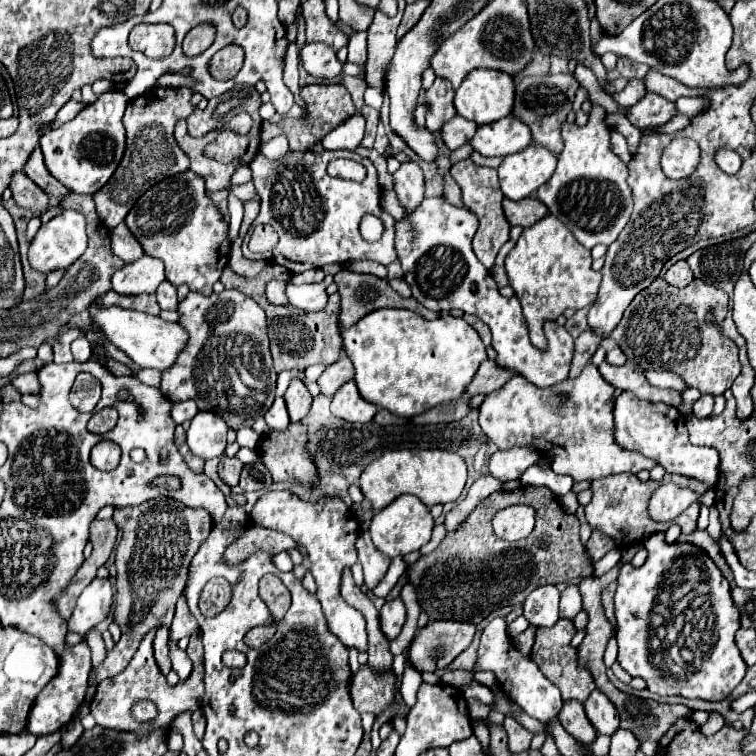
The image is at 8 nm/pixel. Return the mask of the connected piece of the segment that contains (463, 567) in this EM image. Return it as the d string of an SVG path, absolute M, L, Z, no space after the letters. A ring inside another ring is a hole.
M521 487L513 493L495 491L493 495L483 499L475 507L475 511L467 517L463 527L459 527L455 533L449 533L433 553L421 555L419 561L413 563L413 567L409 569L409 581L417 587L419 605L421 605L421 609L427 609L425 613L429 615L431 621L465 621L465 623L479 625L495 609L501 609L505 605L521 605L525 601L525 597L539 585L547 585L547 583L559 585L559 583L571 581L573 577L587 577L591 573L593 573L593 559L589 559L589 555L585 555L585 547L579 541L577 517L569 515L561 509L561 505L557 503L557 495L551 489ZM515 503L533 505L533 509L537 513L537 525L535 525L531 537L509 543L509 541L499 539L493 533L491 519L499 509L515 505Z

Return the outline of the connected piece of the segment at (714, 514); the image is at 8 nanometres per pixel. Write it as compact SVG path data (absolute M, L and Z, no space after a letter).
M715 505L709 508L709 525L707 531L713 540L719 545L719 537L721 535L721 524L719 520L719 512Z

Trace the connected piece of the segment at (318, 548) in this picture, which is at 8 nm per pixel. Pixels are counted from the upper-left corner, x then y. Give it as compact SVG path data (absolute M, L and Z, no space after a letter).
M283 489L283 491L267 491L263 497L259 497L251 511L251 519L257 525L287 533L289 537L295 539L295 543L305 551L305 557L311 563L311 573L317 583L317 599L321 601L329 629L341 639L345 647L357 647L359 651L365 651L367 649L365 619L357 609L347 605L339 593L343 571L357 563L355 541L361 531L359 521L351 517L349 507L345 507L341 499L329 499L329 497L319 499L317 503L303 501L295 493Z

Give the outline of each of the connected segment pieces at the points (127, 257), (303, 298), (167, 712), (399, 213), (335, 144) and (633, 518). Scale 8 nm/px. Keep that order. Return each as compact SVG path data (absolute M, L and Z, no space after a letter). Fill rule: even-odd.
M119 223L115 229L107 229L107 231L111 237L111 251L117 257L121 257L125 263L131 263L145 255L143 247L137 243L137 239L133 237L133 233L125 223Z
M327 275L319 283L307 283L307 285L293 285L287 281L287 297L289 303L303 311L323 311L327 305L327 285L333 282L333 276Z
M155 629L149 631L149 635L145 635L145 639L141 641L137 653L133 655L133 659L129 661L129 665L125 667L125 671L121 671L115 677L103 679L97 685L97 693L91 701L91 715L95 717L97 725L107 727L107 729L115 729L115 731L132 732L139 739L153 733L153 731L163 731L169 733L169 727L173 723L173 719L179 713L185 711L197 711L201 707L201 699L203 697L203 667L199 665L199 669L193 669L193 673L189 675L189 679L185 679L183 683L177 683L175 687L169 687L165 681L165 675L159 671L155 657L153 657L153 639L155 639ZM139 699L149 699L157 705L159 715L155 721L149 723L139 723L131 713L131 705Z
M383 191L381 193L381 207L393 215L397 221L401 217L405 217L405 207L401 207L401 203L397 203L397 193L395 191Z
M355 113L345 123L341 123L331 133L327 133L321 139L321 143L329 151L335 151L335 149L355 151L355 147L361 143L363 133L365 133L365 119L361 113Z
M621 473L621 475L613 475L613 477L601 477L597 481L591 483L591 489L593 489L593 499L591 503L585 507L585 517L589 521L591 527L599 527L603 529L605 535L613 537L619 541L621 547L629 547L629 543L637 543L641 541L643 537L651 535L651 533L657 533L657 531L665 531L669 525L667 523L657 523L651 519L649 515L649 499L651 499L651 493L663 485L663 483L677 483L681 487L687 487L687 489L693 489L695 493L703 495L707 491L707 485L703 482L693 481L693 479L687 479L687 477L681 477L681 475L665 475L663 481L639 481L637 475L633 473Z

